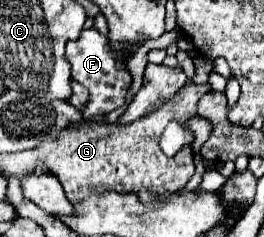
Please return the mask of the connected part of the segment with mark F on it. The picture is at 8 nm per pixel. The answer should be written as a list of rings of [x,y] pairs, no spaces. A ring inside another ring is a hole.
[[[84,28],[78,40],[70,40],[66,44],[64,58],[72,64],[72,80],[80,82],[90,94],[82,110],[84,118],[112,112],[124,104],[132,76],[128,70],[122,70],[122,62],[118,62],[118,58],[114,58],[114,50],[110,50],[110,42],[106,42],[106,38],[96,28]]]

